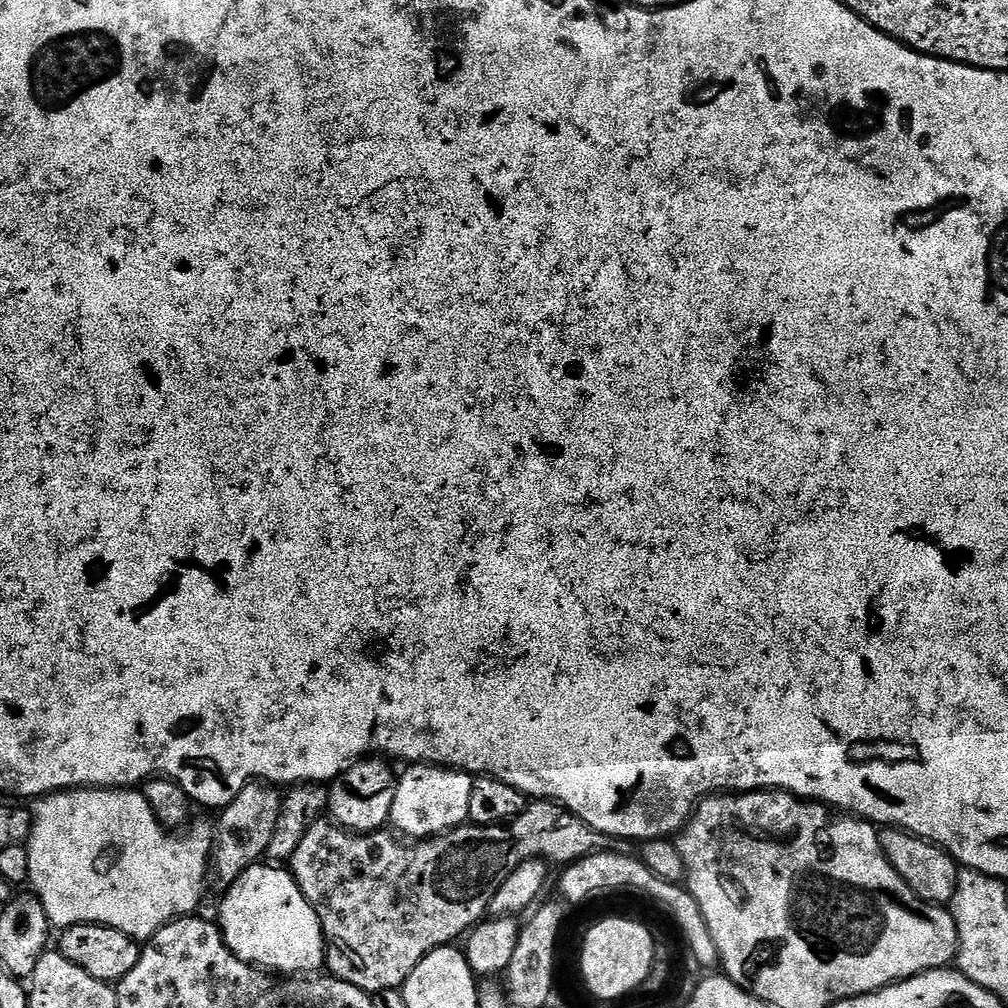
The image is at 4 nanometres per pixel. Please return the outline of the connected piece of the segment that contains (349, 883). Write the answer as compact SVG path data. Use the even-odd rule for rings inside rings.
M537 799L535 802L529 803L527 810L507 826L485 826L469 822L461 824L453 832L443 832L441 836L434 836L430 840L409 843L409 848L403 843L407 844L388 830L357 834L349 832L347 828L340 827L331 819L321 818L312 823L310 830L306 830L306 838L302 838L298 850L294 850L290 861L290 871L296 880L296 885L302 890L306 902L310 902L310 906L314 906L320 919L326 945L327 971L337 980L350 982L350 986L358 986L363 992L369 994L375 994L382 990L394 990L395 988L403 989L406 978L410 978L410 974L414 974L414 966L418 966L418 962L422 962L422 958L426 958L426 954L430 954L435 948L447 948L456 942L460 935L461 939L465 934L471 932L477 924L485 919L494 894L498 894L498 886L502 886L502 882L506 882L506 878L510 878L510 874L514 874L514 870L518 870L518 866L522 866L522 862L541 859L552 866L555 864L567 866L575 860L581 860L583 856L589 856L591 852L609 851L613 847L614 840L611 836L597 834L591 826L582 822L582 818L578 818L572 812L565 811L557 801Z

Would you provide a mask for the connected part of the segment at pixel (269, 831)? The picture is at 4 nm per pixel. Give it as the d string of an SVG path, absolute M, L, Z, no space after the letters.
M264 782L247 784L219 813L220 821L214 824L212 841L211 871L221 880L224 886L233 884L237 878L253 864L265 859L270 837L274 835L274 825L278 822L278 810L282 796L275 787Z

